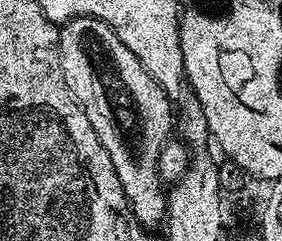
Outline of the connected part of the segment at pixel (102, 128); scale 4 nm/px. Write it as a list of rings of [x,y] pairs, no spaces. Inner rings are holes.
[[[72,17],[59,26],[59,31],[62,79],[66,79],[66,87],[84,109],[102,147],[106,147],[132,214],[141,225],[152,221],[152,217],[164,221],[165,216],[160,214],[160,197],[156,197],[156,193],[144,193],[144,185],[136,181],[136,169],[132,169],[132,161],[128,161],[130,145],[124,142],[124,133],[120,130],[122,110],[115,106],[115,96],[110,95],[114,90],[112,81],[120,81],[120,69],[128,69],[128,65],[132,65],[132,73],[140,73],[143,67],[138,63],[138,55],[134,55],[134,51],[130,51],[130,47],[114,35],[112,28],[97,17]]]

